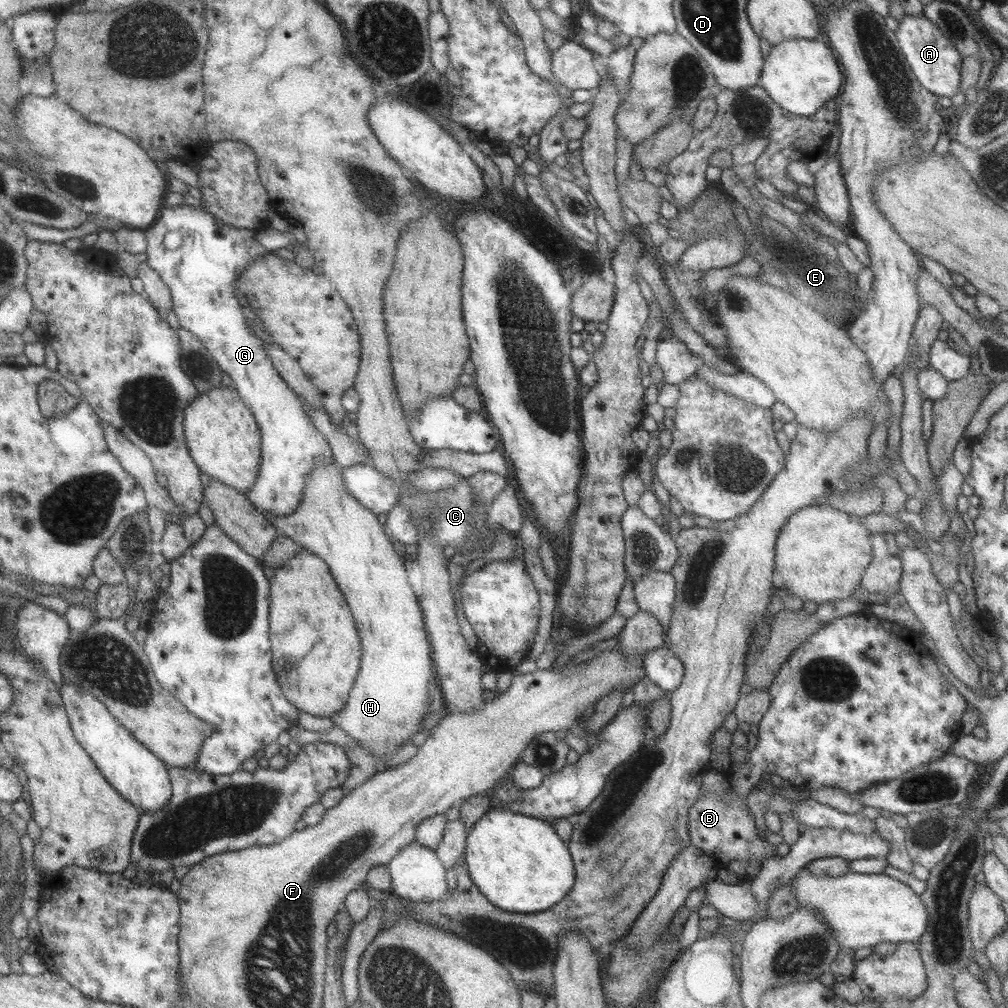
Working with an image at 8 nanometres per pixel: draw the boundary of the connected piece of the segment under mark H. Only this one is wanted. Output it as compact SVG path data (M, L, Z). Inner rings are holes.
M336 462L332 465L318 465L310 471L310 477L307 479L307 485L305 488L305 493L303 499L300 501L298 508L291 513L290 515L283 514L282 516L274 516L266 510L260 511L264 517L269 520L269 522L275 527L279 536L286 536L294 540L296 543L300 543L304 549L309 550L319 556L330 569L330 574L334 577L336 584L340 587L342 594L345 596L346 602L352 611L356 628L358 629L358 634L362 638L362 656L360 663L360 672L355 678L352 690L349 692L349 697L347 700L347 705L335 713L331 719L334 724L337 724L348 736L351 736L354 740L357 740L357 744L360 747L366 748L368 752L371 752L372 756L377 759L377 770L383 771L385 768L378 766L379 760L387 760L391 754L395 754L399 748L404 744L408 743L409 740L418 741L419 733L422 730L422 722L426 718L426 714L429 713L429 693L428 688L430 688L430 679L432 678L432 670L434 670L433 660L431 657L431 644L428 638L428 633L426 630L424 613L419 601L419 598L414 595L412 591L412 585L407 581L407 572L405 569L405 564L400 559L396 550L392 547L392 540L385 534L385 525L380 524L378 517L370 509L363 507L362 504L358 502L353 497L353 494L350 494L343 484L342 478L342 469L338 467Z

